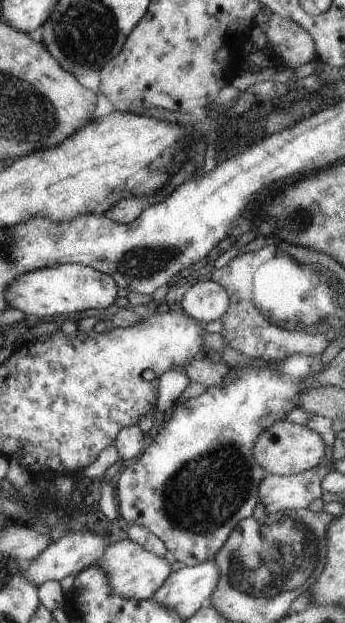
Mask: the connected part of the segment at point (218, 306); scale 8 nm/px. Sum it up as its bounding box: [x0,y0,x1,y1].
[181,280,228,323]

